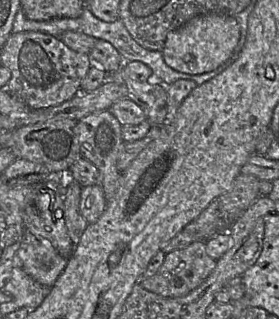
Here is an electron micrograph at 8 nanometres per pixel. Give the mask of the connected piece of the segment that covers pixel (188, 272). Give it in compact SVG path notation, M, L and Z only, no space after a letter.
M196 241L168 253L157 273L140 284L162 297L183 297L208 278L216 263L206 252L206 242Z

